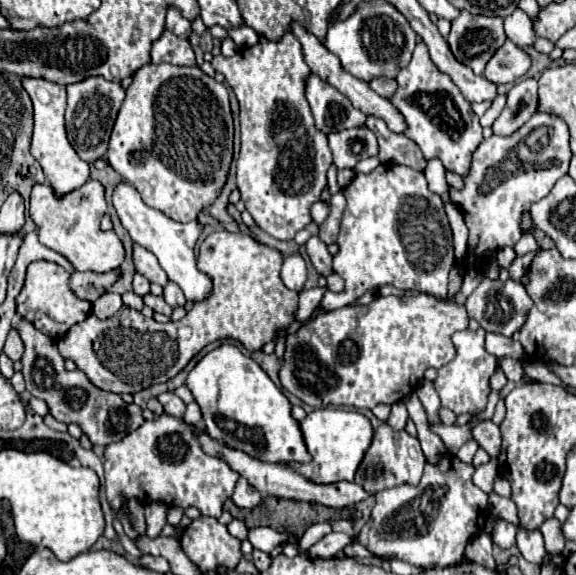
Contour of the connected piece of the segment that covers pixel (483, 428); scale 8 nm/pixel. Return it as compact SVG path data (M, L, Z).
M484 420L474 428L474 440L478 442L480 448L484 448L488 452L490 458L496 458L500 454L500 444L502 444L502 436L500 436L500 428L492 422L492 420Z

